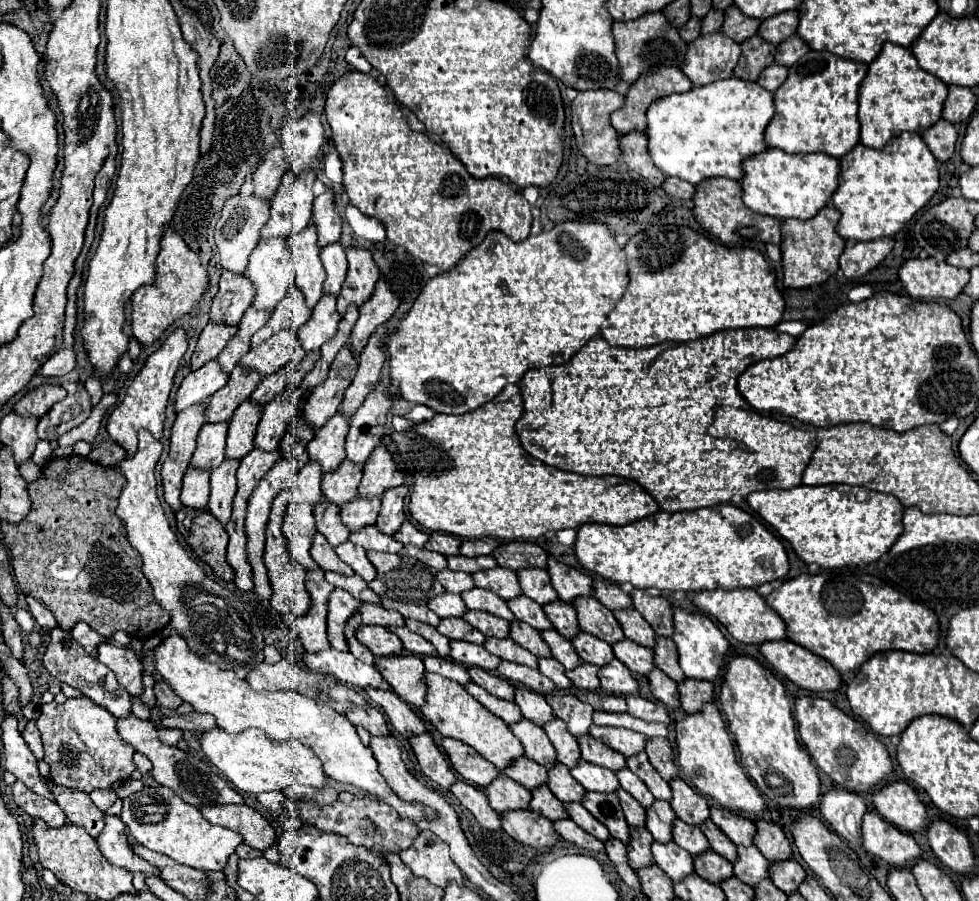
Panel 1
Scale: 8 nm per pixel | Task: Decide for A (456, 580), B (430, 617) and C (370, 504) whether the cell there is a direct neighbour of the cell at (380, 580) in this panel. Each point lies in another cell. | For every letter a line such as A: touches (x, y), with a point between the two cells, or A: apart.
A: touches (439, 581)
B: touches (402, 601)
C: apart

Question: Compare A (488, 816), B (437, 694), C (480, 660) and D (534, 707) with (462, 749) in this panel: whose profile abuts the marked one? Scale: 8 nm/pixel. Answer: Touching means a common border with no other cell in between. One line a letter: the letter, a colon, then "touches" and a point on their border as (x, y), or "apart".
A: touches (470, 783)
B: touches (475, 750)
C: apart
D: apart

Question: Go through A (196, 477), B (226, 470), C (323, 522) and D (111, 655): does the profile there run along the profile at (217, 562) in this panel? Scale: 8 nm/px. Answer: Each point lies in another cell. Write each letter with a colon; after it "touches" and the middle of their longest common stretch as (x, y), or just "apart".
A: touches (194, 509)
B: touches (215, 517)
C: apart
D: apart

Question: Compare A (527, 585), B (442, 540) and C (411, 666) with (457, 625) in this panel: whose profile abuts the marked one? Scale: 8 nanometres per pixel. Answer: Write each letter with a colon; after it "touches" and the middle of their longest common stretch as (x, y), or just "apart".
A: apart
B: apart
C: apart

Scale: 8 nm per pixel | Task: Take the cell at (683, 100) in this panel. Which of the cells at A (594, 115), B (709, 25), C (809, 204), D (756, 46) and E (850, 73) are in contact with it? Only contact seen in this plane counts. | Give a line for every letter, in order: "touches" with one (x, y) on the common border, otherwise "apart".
A: apart
B: apart
C: touches (747, 160)
D: touches (745, 79)
E: touches (769, 121)

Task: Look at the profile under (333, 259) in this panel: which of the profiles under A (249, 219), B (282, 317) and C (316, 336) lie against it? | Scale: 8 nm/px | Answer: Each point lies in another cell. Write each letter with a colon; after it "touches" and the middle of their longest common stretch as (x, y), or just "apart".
A: apart
B: apart
C: touches (331, 293)

